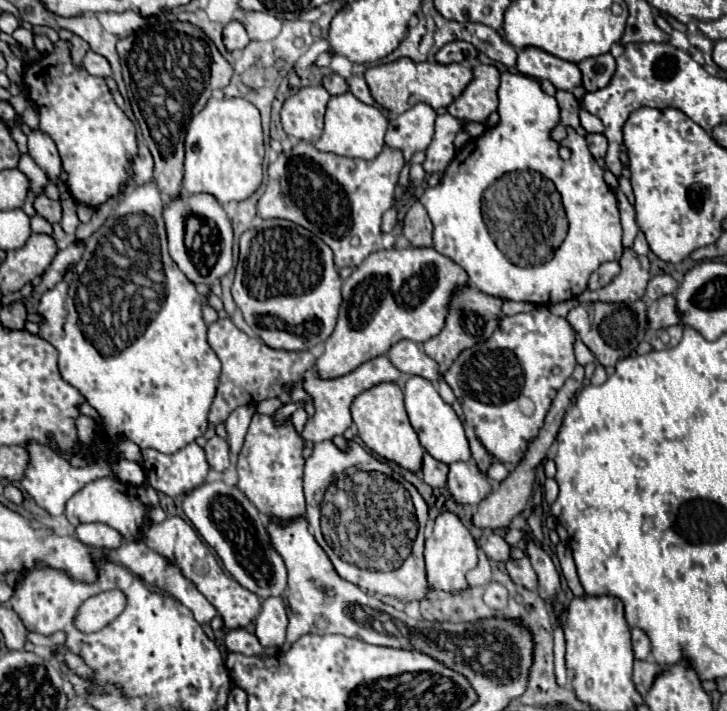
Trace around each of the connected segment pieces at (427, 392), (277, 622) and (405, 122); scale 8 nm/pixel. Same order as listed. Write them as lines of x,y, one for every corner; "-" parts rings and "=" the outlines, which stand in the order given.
410,376
406,380
406,386
404,386
404,398
406,398
406,412
410,416
410,424
416,430
420,444
424,446
424,450
432,458
436,458
444,464
452,464
452,462
458,462
458,460
470,460
472,458
462,420
458,418
454,408
440,398
440,394
438,394
438,390
434,388
432,382
428,382
420,376
=
280,596
266,598
262,604
262,612
256,618
256,638
264,648
280,650
286,642
286,606
=
416,104
408,112
388,122
386,144
402,152
404,160
410,162
414,152
426,150
434,136
436,112
428,104

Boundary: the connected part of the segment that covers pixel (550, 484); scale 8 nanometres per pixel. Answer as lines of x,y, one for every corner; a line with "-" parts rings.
548,478
548,480
544,482
544,498
546,498
546,502
552,504
552,502
556,500
558,492
559,487
556,480
554,480
554,478

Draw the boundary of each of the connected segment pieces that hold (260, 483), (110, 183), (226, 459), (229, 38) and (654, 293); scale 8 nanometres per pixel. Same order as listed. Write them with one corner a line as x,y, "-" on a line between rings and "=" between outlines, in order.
254,414
246,442
238,454
238,488
252,500
252,504
270,520
278,524
288,524
292,520
304,518
306,504
302,494
302,456
304,440
296,434
292,422
276,426
270,416
=
58,42
52,54
26,68
24,88
40,114
40,130
54,140
60,152
72,198
96,208
122,194
132,178
130,162
136,158
136,132
130,118
116,106
104,78
76,68
70,60
70,44
=
220,436
210,438
204,446
204,452
206,452
206,460
212,470
224,472
230,466
230,446
224,438
=
230,22
226,28
224,28
224,46
228,52
238,52
238,50
244,50
248,46
248,36
246,36
246,30
240,22
=
660,274
660,276
654,276
650,278
648,282
648,288
646,288
646,296
650,300
658,300
660,296
666,296
666,294
674,294
678,288
678,282
668,276
668,274

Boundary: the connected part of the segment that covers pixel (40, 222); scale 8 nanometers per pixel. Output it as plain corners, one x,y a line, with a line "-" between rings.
38,214
31,217
30,222
32,232
34,232
34,229
36,229
36,233
52,235
52,225

